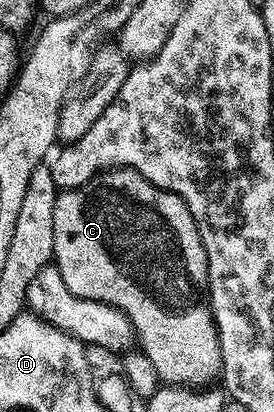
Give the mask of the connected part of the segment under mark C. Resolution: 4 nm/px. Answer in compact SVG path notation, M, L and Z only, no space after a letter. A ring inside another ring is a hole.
M108 169L90 179L85 185L60 190L55 208L53 209L53 266L61 273L61 281L69 285L69 293L77 297L85 297L89 301L101 301L105 305L113 305L125 313L131 323L134 338L137 340L138 350L153 363L153 368L164 384L183 387L186 389L203 389L220 378L223 370L221 345L219 334L215 328L215 318L211 312L209 302L209 288L207 286L207 254L205 245L199 236L199 226L193 221L185 201L171 191L163 191L153 185L144 175L139 175L130 169Z

